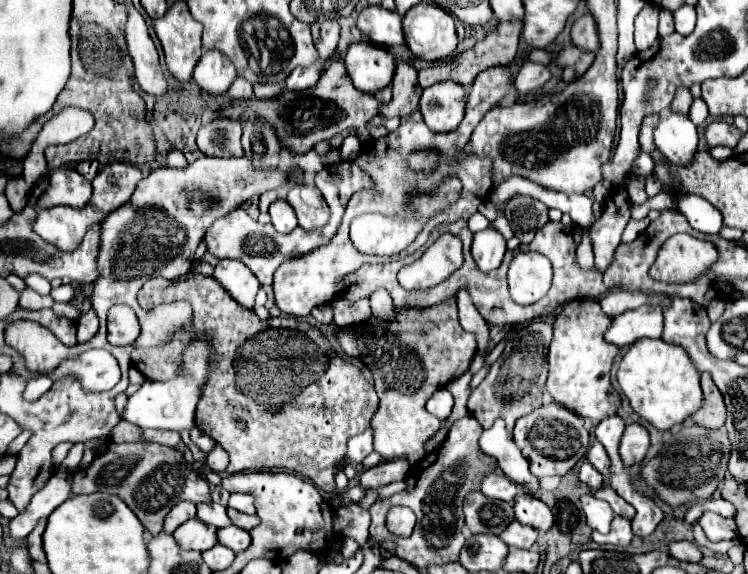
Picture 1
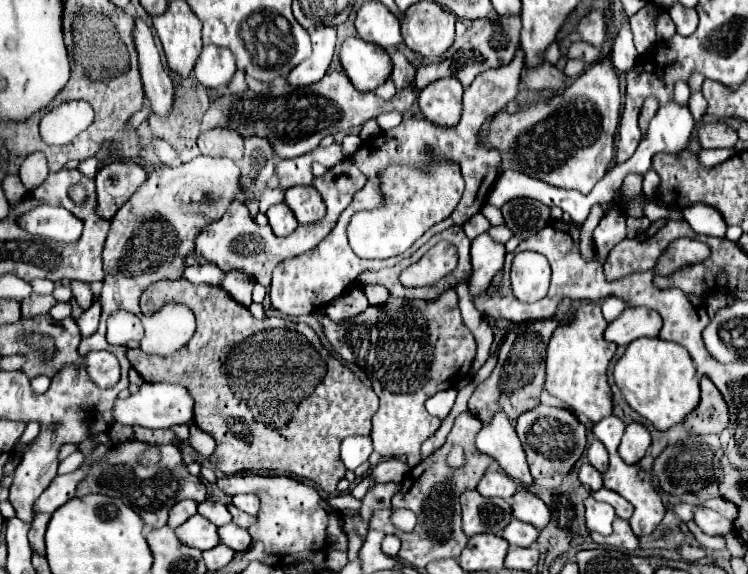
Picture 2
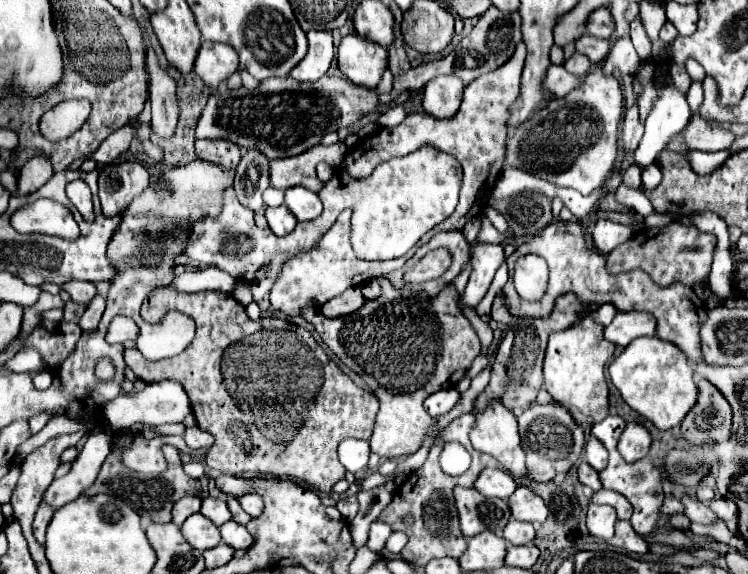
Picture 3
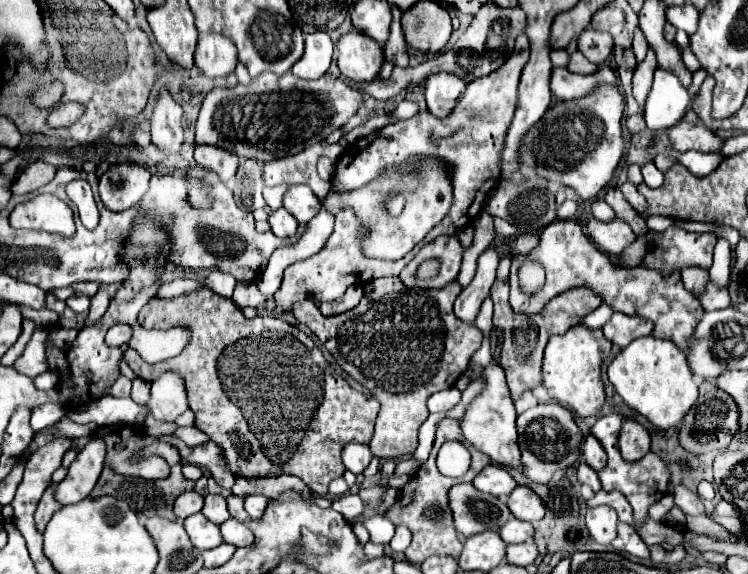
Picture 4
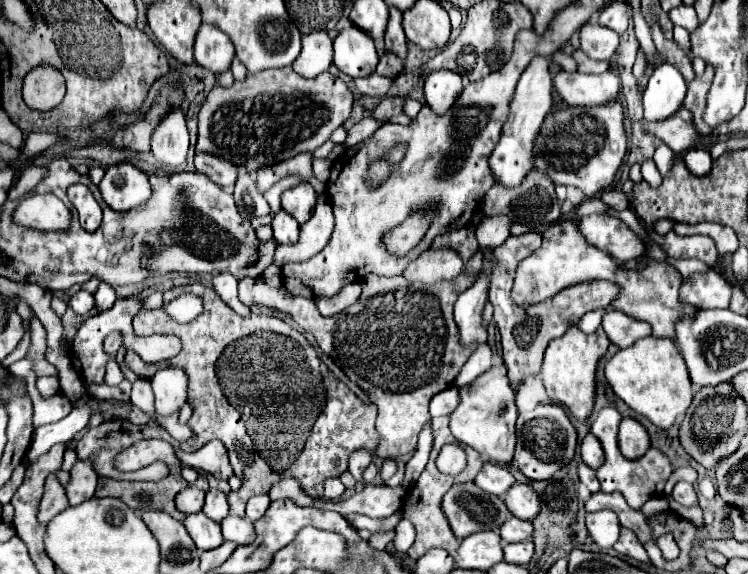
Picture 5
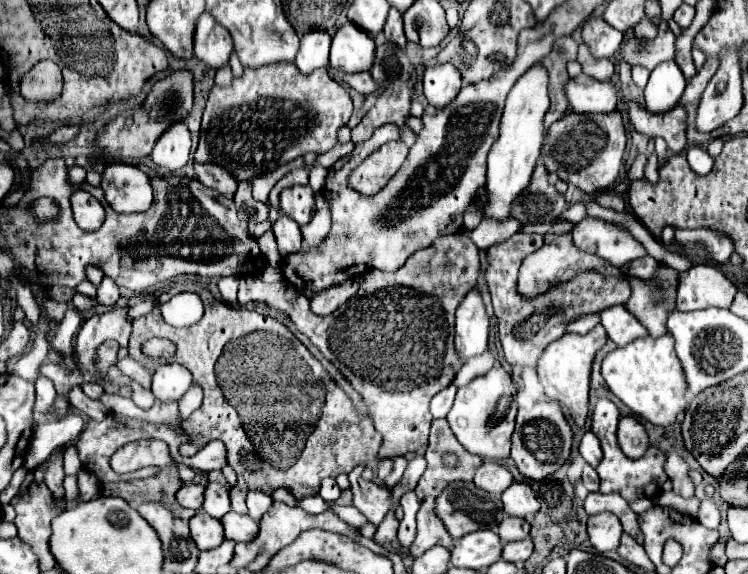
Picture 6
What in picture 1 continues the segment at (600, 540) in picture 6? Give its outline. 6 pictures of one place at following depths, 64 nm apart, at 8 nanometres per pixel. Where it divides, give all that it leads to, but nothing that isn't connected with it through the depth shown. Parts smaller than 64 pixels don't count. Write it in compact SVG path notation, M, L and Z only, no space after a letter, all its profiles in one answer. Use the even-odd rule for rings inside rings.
M586 494L580 500L582 500L582 510L586 514L588 526L592 530L598 530L600 534L608 534L610 532L610 522L614 518L612 508L608 508L608 504L604 504L604 500L594 498L592 494Z

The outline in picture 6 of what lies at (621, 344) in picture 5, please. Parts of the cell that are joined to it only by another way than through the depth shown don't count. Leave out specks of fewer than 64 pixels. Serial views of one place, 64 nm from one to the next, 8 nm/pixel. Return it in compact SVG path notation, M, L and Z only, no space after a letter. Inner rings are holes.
M612 306L600 314L600 322L608 332L608 338L616 346L626 346L628 342L648 336L648 330L636 320L636 316L624 306Z

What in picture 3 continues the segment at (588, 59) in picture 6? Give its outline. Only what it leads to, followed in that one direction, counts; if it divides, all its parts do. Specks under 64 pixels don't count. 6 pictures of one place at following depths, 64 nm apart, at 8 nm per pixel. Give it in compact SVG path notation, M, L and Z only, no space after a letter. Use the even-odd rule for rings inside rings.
M572 54L566 62L564 62L564 68L576 76L586 76L590 70L592 70L592 64L586 56L582 54Z

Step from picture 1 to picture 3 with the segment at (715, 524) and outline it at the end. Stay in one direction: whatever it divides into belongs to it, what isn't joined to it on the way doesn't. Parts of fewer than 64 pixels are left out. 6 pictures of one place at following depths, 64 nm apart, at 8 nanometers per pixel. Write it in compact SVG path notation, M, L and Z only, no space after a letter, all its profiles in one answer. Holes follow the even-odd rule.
M682 496L680 498L680 502L684 504L684 514L692 520L692 522L700 522L700 524L710 524L710 522L714 522L716 520L716 516L714 516L714 512L706 506L706 504L702 504L702 502L698 502L696 498L690 498L690 496Z

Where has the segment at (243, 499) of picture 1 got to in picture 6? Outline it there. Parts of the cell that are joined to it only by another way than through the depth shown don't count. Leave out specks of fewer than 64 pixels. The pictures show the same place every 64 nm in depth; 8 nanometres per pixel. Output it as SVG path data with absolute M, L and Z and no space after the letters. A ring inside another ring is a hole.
M252 490L246 496L246 504L248 504L248 516L258 522L264 516L264 512L272 506L272 498L260 490Z

